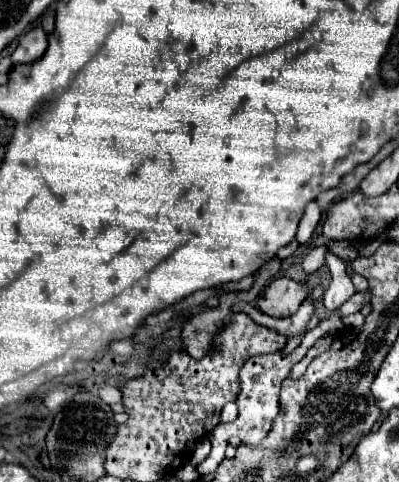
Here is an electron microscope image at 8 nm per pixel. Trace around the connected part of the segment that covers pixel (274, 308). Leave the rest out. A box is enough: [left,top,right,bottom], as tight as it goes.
[256,278,310,318]

